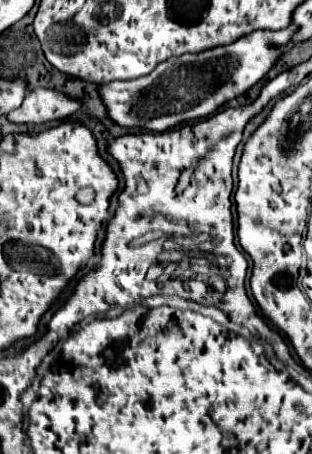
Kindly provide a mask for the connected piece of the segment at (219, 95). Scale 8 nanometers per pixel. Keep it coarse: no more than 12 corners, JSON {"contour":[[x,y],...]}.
{"contour":[[281,32],[97,86],[117,126],[167,132],[245,94]]}

